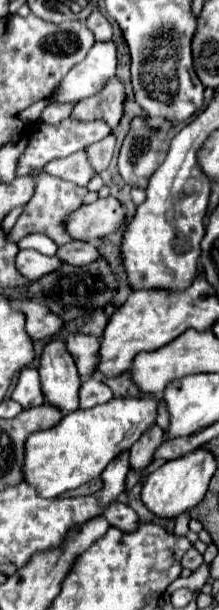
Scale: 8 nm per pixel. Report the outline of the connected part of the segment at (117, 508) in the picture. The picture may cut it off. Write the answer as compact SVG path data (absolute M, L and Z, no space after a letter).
M120 502L110 504L110 508L104 512L104 518L110 522L110 526L120 528L122 532L134 532L134 528L140 526L138 514L130 506Z

